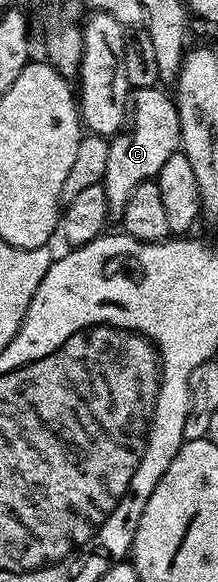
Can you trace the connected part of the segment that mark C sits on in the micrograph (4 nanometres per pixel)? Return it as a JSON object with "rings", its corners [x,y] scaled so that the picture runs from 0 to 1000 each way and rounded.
{"rings":[[[706,149],[610,153],[592,162],[601,206],[583,218],[505,241],[491,259],[491,294],[472,316],[505,375],[546,376],[619,321],[661,311],[706,309],[748,280],[766,280],[766,273],[784,273],[784,266],[835,254],[812,175],[752,158],[771,160],[752,151]]]}

